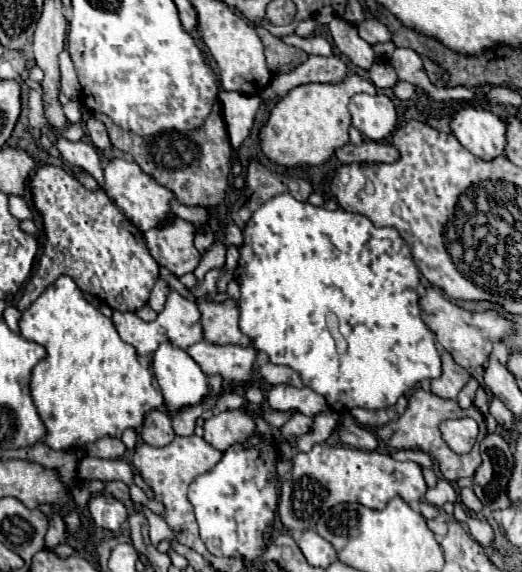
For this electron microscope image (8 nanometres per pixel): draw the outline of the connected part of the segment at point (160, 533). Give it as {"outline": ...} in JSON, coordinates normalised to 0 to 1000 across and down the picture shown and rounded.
{"outline":[[[264,883],[264,893],[276,897],[276,904],[287,911],[291,949],[307,949],[310,942],[330,942],[330,928],[318,921],[318,914],[310,907],[303,907],[303,900],[295,893],[287,893],[280,883]]]}

